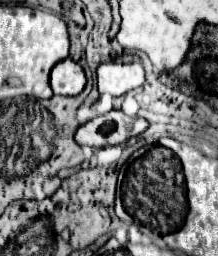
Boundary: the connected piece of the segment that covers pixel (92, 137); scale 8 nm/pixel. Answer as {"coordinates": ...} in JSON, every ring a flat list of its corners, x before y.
{"coordinates":[[120,110,96,116,76,130,76,142,80,146,106,148,110,144,122,144,134,136,134,120]]}

